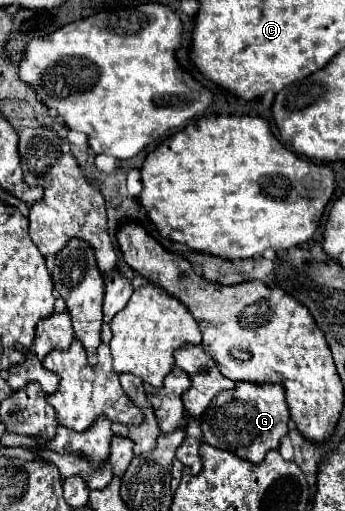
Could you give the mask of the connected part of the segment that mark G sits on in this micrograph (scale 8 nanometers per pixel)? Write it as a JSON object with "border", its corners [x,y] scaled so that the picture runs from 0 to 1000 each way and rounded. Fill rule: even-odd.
{"border":[[[681,750],[675,765],[646,765],[629,773],[583,816],[588,863],[693,890],[722,906],[762,906],[774,883],[809,875],[814,855],[832,851],[838,832],[838,800],[826,793],[826,769],[814,753],[728,753],[728,750]]]}

